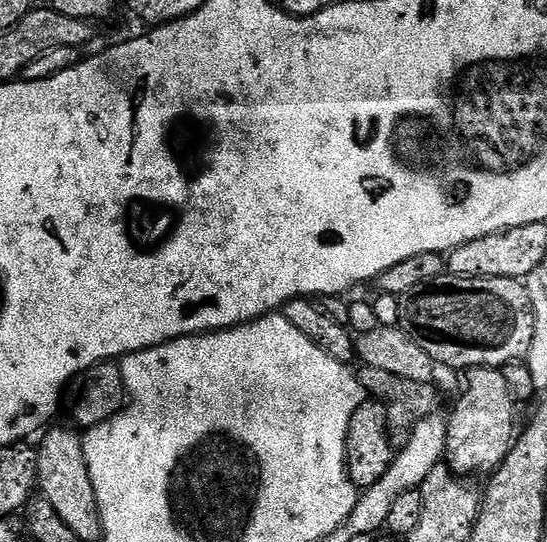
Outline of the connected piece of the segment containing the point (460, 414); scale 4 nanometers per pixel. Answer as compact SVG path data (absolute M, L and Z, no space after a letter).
M475 366L464 369L460 376L461 381L457 384L457 401L453 404L453 413L448 413L445 426L447 463L450 468L462 473L492 474L505 461L515 443L515 401L511 398L511 390L507 390L507 378L503 378L499 368Z

